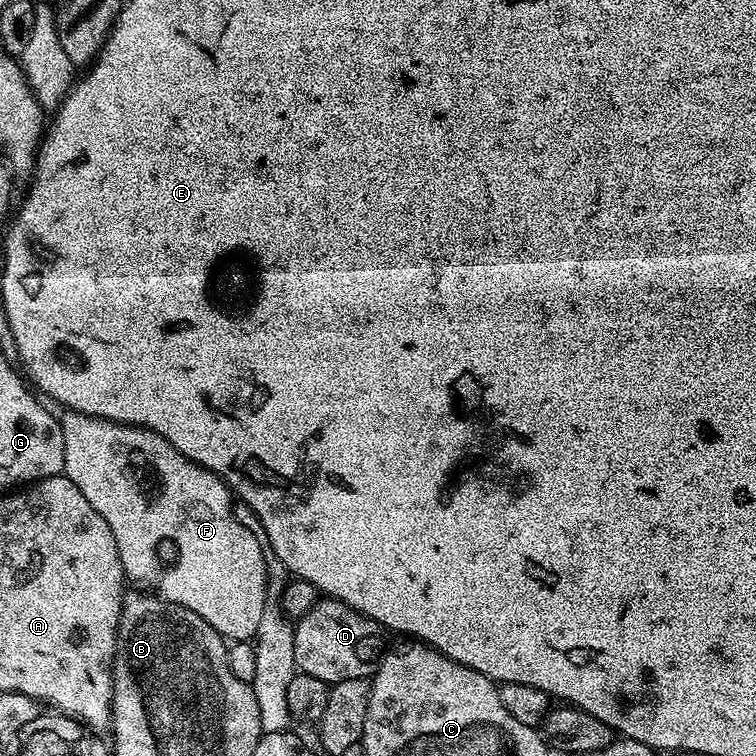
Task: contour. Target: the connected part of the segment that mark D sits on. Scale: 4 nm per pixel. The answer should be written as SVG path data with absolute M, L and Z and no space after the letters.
M317 599L312 609L295 621L294 627L297 669L310 674L310 678L322 678L330 686L346 682L346 678L371 678L386 651L380 625L340 600Z

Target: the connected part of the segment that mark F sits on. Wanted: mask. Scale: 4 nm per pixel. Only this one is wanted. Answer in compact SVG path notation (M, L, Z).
M65 411L63 415L59 417L62 446L64 447L63 475L68 476L70 482L74 482L74 486L78 486L78 490L82 490L86 502L90 502L90 506L94 506L94 510L98 510L98 514L102 514L106 526L110 526L110 534L114 534L114 542L118 546L118 558L124 567L125 577L129 581L137 580L140 584L154 583L156 571L160 568L160 560L156 557L156 547L163 540L169 540L176 547L176 561L160 576L160 589L158 589L160 599L169 600L172 604L182 606L186 610L194 610L194 614L198 614L198 618L206 618L206 622L210 622L210 626L214 626L214 630L218 630L218 634L223 636L225 641L251 641L258 630L258 622L262 620L263 610L269 597L268 570L265 562L266 548L262 541L255 537L246 526L236 524L232 517L234 496L228 485L210 470L206 470L200 464L178 454L178 450L174 450L174 446L170 446L170 442L166 442L166 438L162 438L156 432L151 432L149 428L135 424L117 424L115 420L103 420L97 416L87 416L81 412Z

